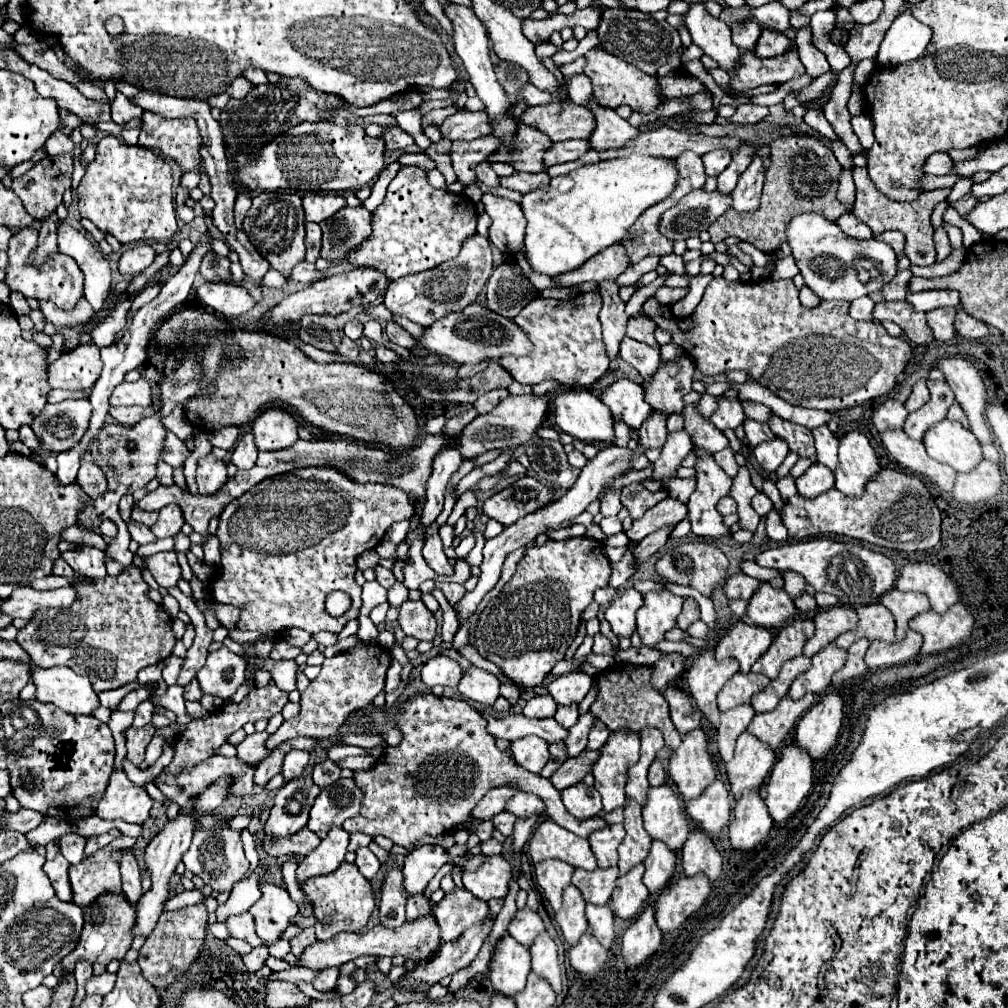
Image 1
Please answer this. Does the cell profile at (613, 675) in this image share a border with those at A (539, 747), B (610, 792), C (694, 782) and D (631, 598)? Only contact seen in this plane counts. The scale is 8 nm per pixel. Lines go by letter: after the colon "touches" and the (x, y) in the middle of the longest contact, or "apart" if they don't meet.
A: apart
B: touches (624, 730)
C: touches (679, 745)
D: apart

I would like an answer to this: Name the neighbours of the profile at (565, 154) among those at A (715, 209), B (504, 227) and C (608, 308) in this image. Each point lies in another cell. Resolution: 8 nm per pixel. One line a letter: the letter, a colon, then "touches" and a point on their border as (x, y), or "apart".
A: apart
B: apart
C: apart

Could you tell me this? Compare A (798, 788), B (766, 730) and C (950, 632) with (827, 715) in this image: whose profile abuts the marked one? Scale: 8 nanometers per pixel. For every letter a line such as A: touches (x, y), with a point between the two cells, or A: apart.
A: touches (804, 750)
B: touches (802, 716)
C: apart

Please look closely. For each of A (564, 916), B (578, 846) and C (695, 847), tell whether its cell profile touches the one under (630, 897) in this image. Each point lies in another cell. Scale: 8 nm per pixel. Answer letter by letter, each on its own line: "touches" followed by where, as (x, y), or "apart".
A: apart
B: apart
C: apart

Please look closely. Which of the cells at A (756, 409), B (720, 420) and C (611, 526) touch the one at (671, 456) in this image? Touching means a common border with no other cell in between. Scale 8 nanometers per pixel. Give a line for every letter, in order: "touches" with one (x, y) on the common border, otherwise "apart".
A: apart
B: apart
C: apart

